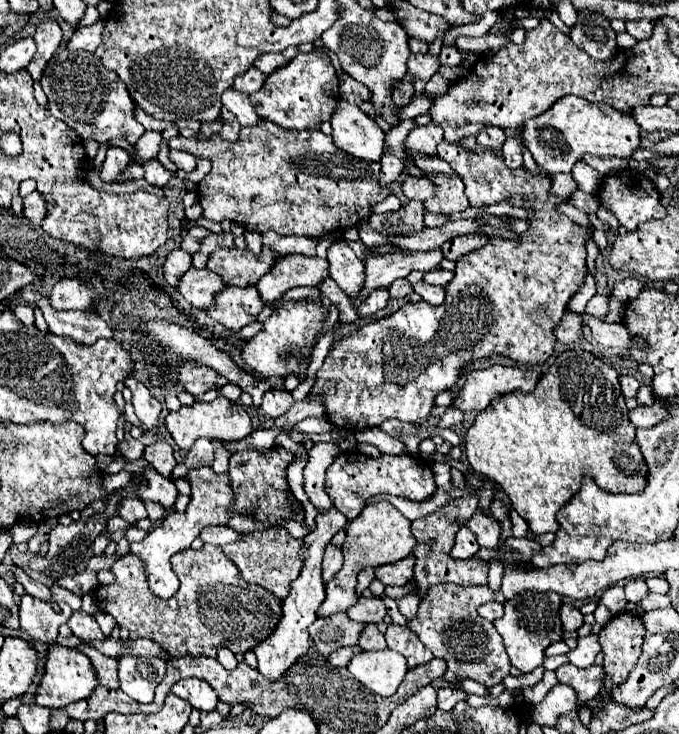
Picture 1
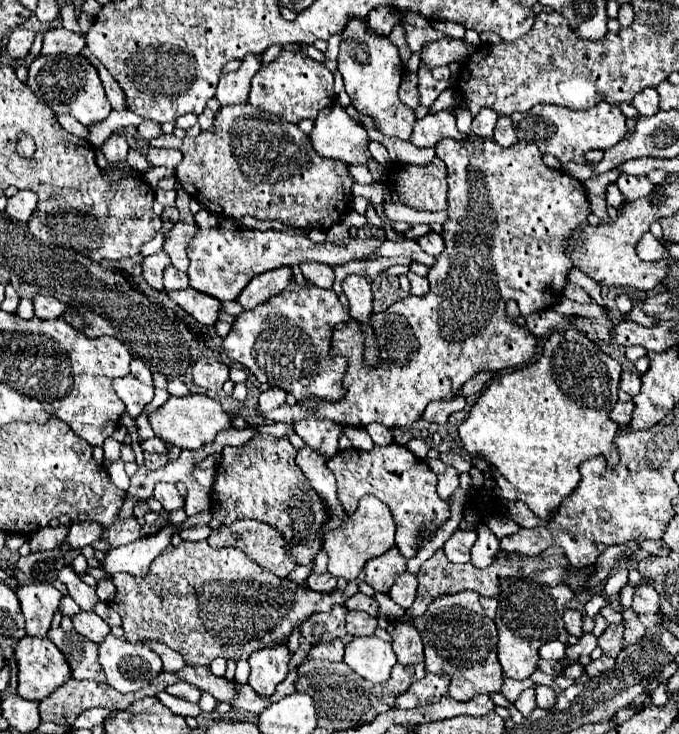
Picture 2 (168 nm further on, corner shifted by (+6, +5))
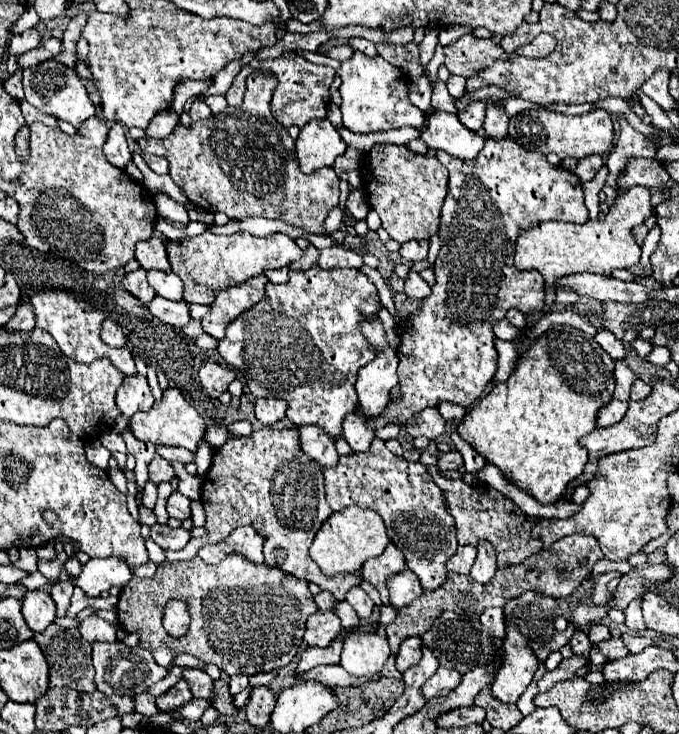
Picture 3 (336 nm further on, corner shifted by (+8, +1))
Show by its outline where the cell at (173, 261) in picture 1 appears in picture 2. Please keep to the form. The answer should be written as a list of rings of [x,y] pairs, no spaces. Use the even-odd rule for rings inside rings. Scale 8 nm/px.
[[[164,251],[146,257],[146,259],[142,261],[142,277],[144,277],[144,281],[146,281],[152,289],[162,291],[162,289],[164,289],[164,287],[162,287],[162,271],[164,271],[168,265],[170,265],[170,257],[168,257]]]

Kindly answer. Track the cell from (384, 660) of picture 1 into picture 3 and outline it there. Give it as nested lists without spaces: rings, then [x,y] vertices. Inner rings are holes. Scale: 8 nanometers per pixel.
[[[376,633],[350,635],[344,641],[340,665],[354,677],[378,675],[390,657],[388,641]]]

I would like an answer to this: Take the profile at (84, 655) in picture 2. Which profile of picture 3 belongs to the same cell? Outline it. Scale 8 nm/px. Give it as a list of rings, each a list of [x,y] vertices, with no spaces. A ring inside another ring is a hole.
[[[50,623],[44,631],[34,635],[36,643],[42,647],[48,665],[50,665],[50,687],[70,687],[76,691],[92,693],[96,691],[94,685],[94,667],[92,667],[92,645],[84,641],[76,627],[64,629],[56,623]]]

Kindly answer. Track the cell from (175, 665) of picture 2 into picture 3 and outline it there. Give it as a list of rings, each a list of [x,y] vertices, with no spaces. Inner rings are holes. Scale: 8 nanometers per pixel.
[[[184,667],[182,679],[188,681],[194,697],[202,697],[202,699],[208,699],[208,701],[212,699],[212,679],[204,671]]]

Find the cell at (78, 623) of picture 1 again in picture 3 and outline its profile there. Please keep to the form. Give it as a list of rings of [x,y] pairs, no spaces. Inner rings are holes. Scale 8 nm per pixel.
[[[96,615],[86,617],[80,627],[78,627],[80,635],[88,641],[88,643],[96,643],[96,641],[108,641],[108,643],[116,643],[116,625],[108,623]]]

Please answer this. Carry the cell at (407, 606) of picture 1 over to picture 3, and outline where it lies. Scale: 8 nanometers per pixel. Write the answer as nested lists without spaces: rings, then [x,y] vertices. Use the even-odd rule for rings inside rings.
[[[404,569],[388,579],[388,593],[390,593],[390,605],[402,609],[410,605],[414,599],[418,599],[418,595],[422,593],[422,585],[416,579],[416,575],[412,575],[412,571]]]

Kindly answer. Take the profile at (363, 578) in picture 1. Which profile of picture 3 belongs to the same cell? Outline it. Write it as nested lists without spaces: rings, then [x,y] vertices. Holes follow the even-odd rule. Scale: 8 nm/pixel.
[[[228,555],[222,563],[218,565],[208,565],[200,557],[188,559],[188,561],[164,561],[158,565],[158,571],[150,579],[142,577],[132,577],[120,591],[118,605],[116,605],[116,615],[126,633],[134,633],[140,639],[140,647],[148,649],[156,663],[162,667],[170,667],[172,661],[182,655],[194,655],[196,659],[204,663],[214,663],[224,673],[228,675],[254,675],[270,669],[278,669],[288,665],[294,655],[298,653],[298,647],[302,645],[302,635],[306,629],[306,619],[316,613],[318,607],[312,599],[312,593],[308,591],[308,583],[300,581],[278,567],[268,567],[268,565],[256,565],[244,559],[242,555]],[[170,599],[184,601],[188,605],[190,613],[190,629],[182,637],[172,637],[164,627],[162,627],[162,615],[164,607],[168,605]]]

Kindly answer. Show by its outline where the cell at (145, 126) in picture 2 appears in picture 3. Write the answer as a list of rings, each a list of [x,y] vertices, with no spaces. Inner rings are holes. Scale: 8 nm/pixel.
[[[168,109],[168,111],[162,111],[160,115],[156,115],[156,119],[152,119],[152,123],[146,127],[146,137],[152,137],[152,139],[162,139],[162,137],[168,137],[170,131],[174,131],[178,123],[178,115]]]

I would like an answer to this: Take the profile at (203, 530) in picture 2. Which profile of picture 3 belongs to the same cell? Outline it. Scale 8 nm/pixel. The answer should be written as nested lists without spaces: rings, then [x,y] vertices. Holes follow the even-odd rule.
[[[154,525],[150,527],[150,537],[162,547],[162,549],[172,549],[172,551],[180,551],[186,547],[186,543],[190,541],[190,531],[186,529],[172,529],[168,525]]]

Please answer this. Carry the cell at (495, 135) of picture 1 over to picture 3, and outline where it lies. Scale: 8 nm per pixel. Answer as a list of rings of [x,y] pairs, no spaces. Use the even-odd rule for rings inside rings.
[[[476,101],[476,103],[468,105],[468,109],[458,111],[458,117],[468,129],[480,131],[484,127],[484,119],[486,119],[486,105],[482,101]]]

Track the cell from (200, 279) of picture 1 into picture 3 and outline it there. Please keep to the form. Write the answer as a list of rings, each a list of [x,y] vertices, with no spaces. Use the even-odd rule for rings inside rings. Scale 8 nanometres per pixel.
[[[148,271],[148,283],[154,287],[156,295],[162,295],[170,301],[180,301],[182,299],[182,281],[176,277],[172,271]]]

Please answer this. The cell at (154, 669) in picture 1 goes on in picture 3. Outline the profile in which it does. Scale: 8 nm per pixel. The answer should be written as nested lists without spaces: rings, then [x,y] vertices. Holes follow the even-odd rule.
[[[94,643],[92,645],[92,663],[96,669],[96,687],[104,695],[138,695],[150,685],[166,677],[168,669],[160,667],[154,657],[142,647],[128,647],[124,643]]]

